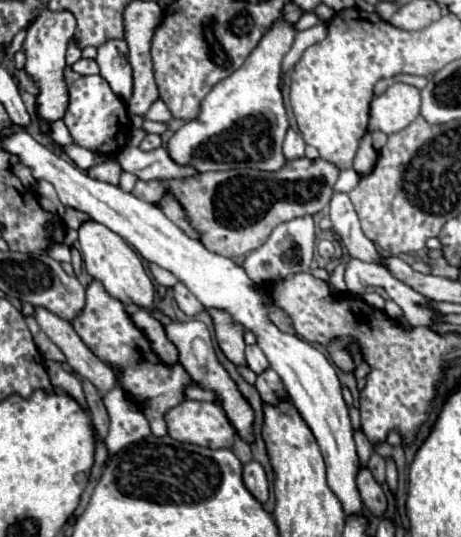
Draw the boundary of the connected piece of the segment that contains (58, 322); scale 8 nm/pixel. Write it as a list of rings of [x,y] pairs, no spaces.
[[[34,306],[34,318],[38,322],[38,326],[42,328],[42,332],[62,350],[62,354],[66,356],[66,362],[86,380],[90,380],[100,394],[106,394],[114,388],[116,376],[114,370],[110,366],[106,366],[104,362],[100,362],[90,350],[88,346],[84,346],[84,342],[80,340],[80,336],[74,332],[72,324],[60,316],[56,316],[54,312]]]

